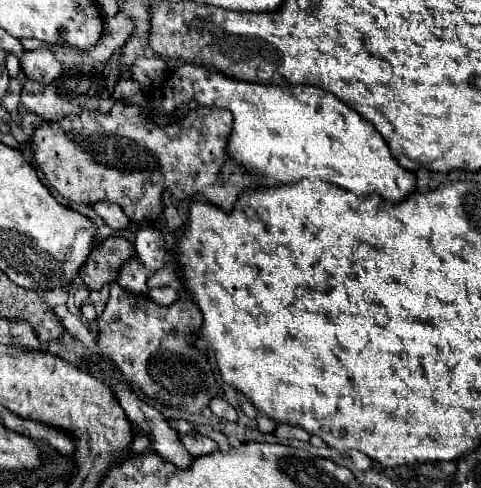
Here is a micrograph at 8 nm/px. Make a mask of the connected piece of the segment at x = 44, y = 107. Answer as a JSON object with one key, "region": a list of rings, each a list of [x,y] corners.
{"region":[[[118,51],[104,63],[98,63],[98,65],[84,63],[82,67],[76,65],[76,67],[64,71],[54,83],[48,83],[48,85],[40,85],[40,83],[28,79],[20,93],[20,105],[26,111],[36,113],[44,121],[60,121],[70,113],[82,113],[84,109],[98,109],[98,101],[106,99],[114,89],[114,83],[120,73],[120,57],[122,57],[122,53]]]}

